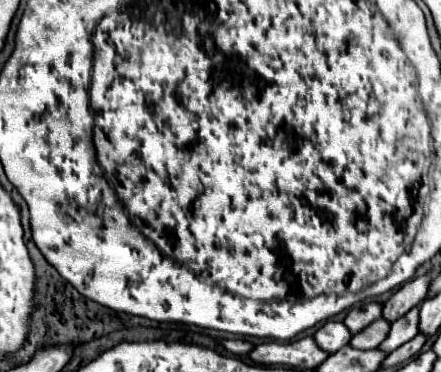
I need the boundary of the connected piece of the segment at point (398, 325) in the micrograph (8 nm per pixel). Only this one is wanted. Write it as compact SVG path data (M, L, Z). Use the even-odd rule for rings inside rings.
M411 308L403 318L395 320L391 324L391 332L379 348L385 352L391 352L391 350L399 348L401 344L409 342L411 338L415 338L417 334L419 334L419 308Z

